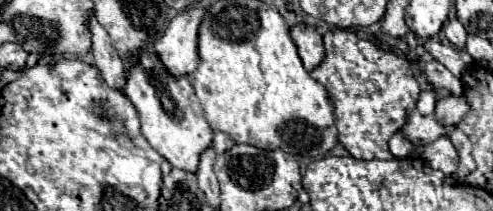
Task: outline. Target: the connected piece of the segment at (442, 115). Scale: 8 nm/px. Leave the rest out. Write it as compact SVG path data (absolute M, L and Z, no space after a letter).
M449 95L449 97L437 101L435 119L437 119L441 125L451 127L451 125L457 125L457 123L465 117L467 111L469 111L469 105L465 105L465 97Z

